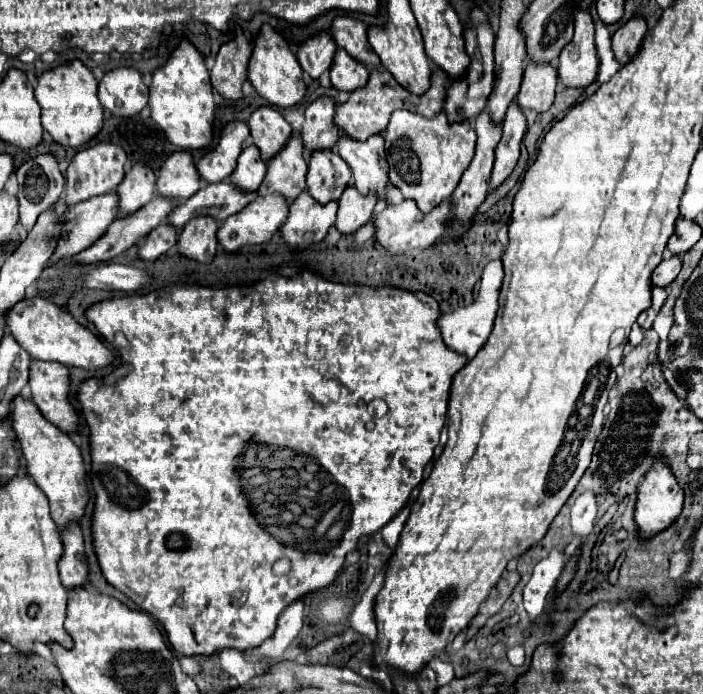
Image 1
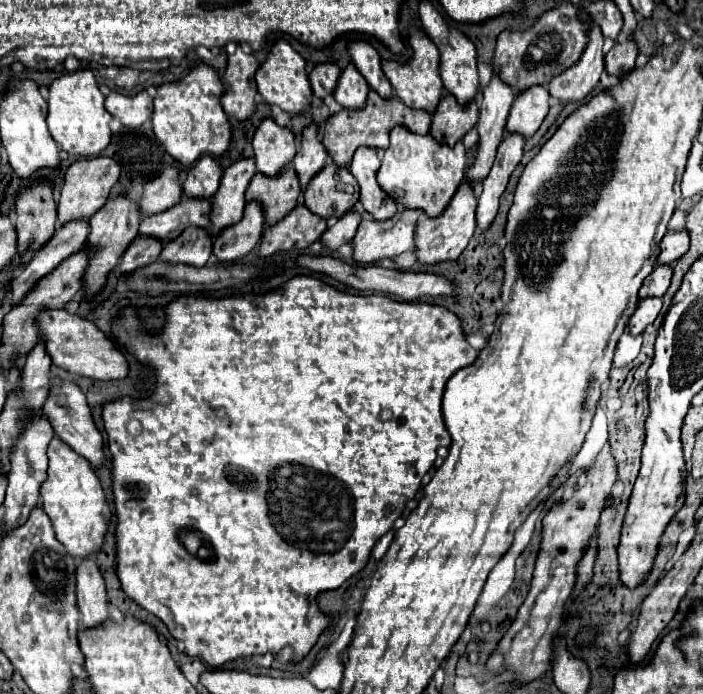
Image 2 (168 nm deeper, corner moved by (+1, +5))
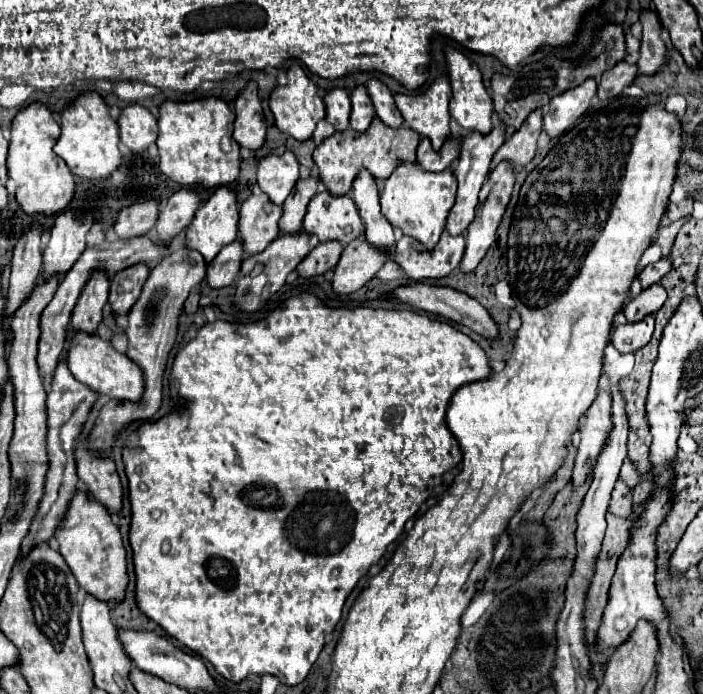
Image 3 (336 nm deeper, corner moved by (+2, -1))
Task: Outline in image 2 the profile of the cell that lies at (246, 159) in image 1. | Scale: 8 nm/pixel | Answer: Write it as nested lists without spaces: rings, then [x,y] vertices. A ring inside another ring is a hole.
[[[240,160],[236,164],[232,164],[230,168],[224,170],[222,174],[222,180],[220,180],[220,186],[218,186],[218,192],[212,196],[212,212],[210,212],[210,222],[212,226],[208,228],[208,234],[210,236],[218,236],[224,228],[236,224],[238,220],[242,220],[242,214],[244,214],[244,206],[246,206],[246,200],[244,200],[244,192],[254,176],[254,160]]]

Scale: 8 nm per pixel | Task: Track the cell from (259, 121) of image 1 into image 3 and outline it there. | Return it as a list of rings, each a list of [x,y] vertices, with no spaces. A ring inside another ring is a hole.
[[[291,150],[281,156],[269,154],[257,162],[257,184],[271,198],[271,202],[283,204],[299,180],[299,162]]]

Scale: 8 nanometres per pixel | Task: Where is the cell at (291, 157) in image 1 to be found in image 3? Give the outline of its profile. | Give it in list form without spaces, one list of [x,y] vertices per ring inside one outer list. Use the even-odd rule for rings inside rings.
[[[263,192],[251,194],[241,204],[241,220],[239,220],[239,236],[243,240],[245,254],[253,256],[269,246],[279,236],[279,220],[283,216],[283,208],[273,204]]]

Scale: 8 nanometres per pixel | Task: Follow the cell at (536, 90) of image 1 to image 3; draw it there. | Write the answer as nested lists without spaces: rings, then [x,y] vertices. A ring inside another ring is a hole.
[[[539,108],[539,110],[533,110],[529,118],[521,124],[521,128],[515,130],[513,136],[507,138],[507,142],[497,150],[491,168],[495,168],[497,162],[501,160],[509,160],[515,166],[515,170],[529,164],[531,158],[535,156],[537,138],[541,130],[543,130],[543,110]]]

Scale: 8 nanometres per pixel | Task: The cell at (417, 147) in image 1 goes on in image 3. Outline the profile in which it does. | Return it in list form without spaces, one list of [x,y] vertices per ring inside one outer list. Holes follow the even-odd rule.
[[[399,162],[393,174],[383,182],[381,192],[381,212],[385,218],[403,230],[403,234],[409,234],[425,244],[425,248],[431,248],[439,242],[441,232],[445,230],[445,222],[449,216],[449,210],[453,208],[457,194],[457,178],[451,168],[443,172],[425,172],[417,162]]]

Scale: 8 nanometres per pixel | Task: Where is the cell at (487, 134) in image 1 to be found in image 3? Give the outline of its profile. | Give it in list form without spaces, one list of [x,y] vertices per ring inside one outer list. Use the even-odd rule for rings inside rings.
[[[447,230],[441,234],[437,248],[425,250],[423,244],[411,236],[403,236],[393,250],[393,260],[405,270],[413,280],[423,278],[441,278],[453,272],[461,264],[465,252],[465,236],[451,236]]]

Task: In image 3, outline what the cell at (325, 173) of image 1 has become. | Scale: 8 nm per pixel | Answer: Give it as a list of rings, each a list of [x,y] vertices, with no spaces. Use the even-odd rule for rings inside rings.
[[[329,190],[315,194],[309,202],[303,230],[315,234],[321,242],[339,240],[343,244],[365,234],[363,220],[353,198],[349,194],[333,196]]]

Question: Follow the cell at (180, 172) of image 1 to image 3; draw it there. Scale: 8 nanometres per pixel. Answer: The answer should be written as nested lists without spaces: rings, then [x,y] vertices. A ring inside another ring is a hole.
[[[145,200],[131,204],[119,212],[115,222],[115,232],[121,238],[131,238],[139,234],[147,234],[153,230],[159,218],[159,200]]]

